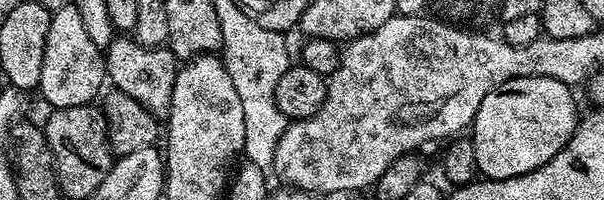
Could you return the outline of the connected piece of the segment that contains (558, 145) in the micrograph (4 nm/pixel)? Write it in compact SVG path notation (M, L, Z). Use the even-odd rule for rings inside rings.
M542 76L515 78L511 82L503 82L503 86L495 86L495 90L491 90L491 94L487 94L483 102L479 102L479 110L471 125L478 173L490 180L506 180L527 174L555 158L555 154L563 150L563 146L577 129L579 111L577 112L577 104L573 101L573 92L570 85Z

